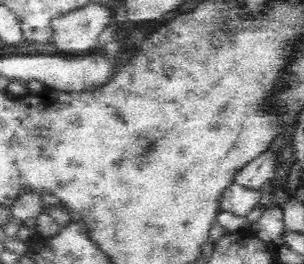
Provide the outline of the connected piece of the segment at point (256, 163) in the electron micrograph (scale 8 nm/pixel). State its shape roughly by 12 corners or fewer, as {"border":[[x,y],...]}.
{"border":[[261,153],[234,173],[241,187],[259,190],[275,175],[277,154]]}

